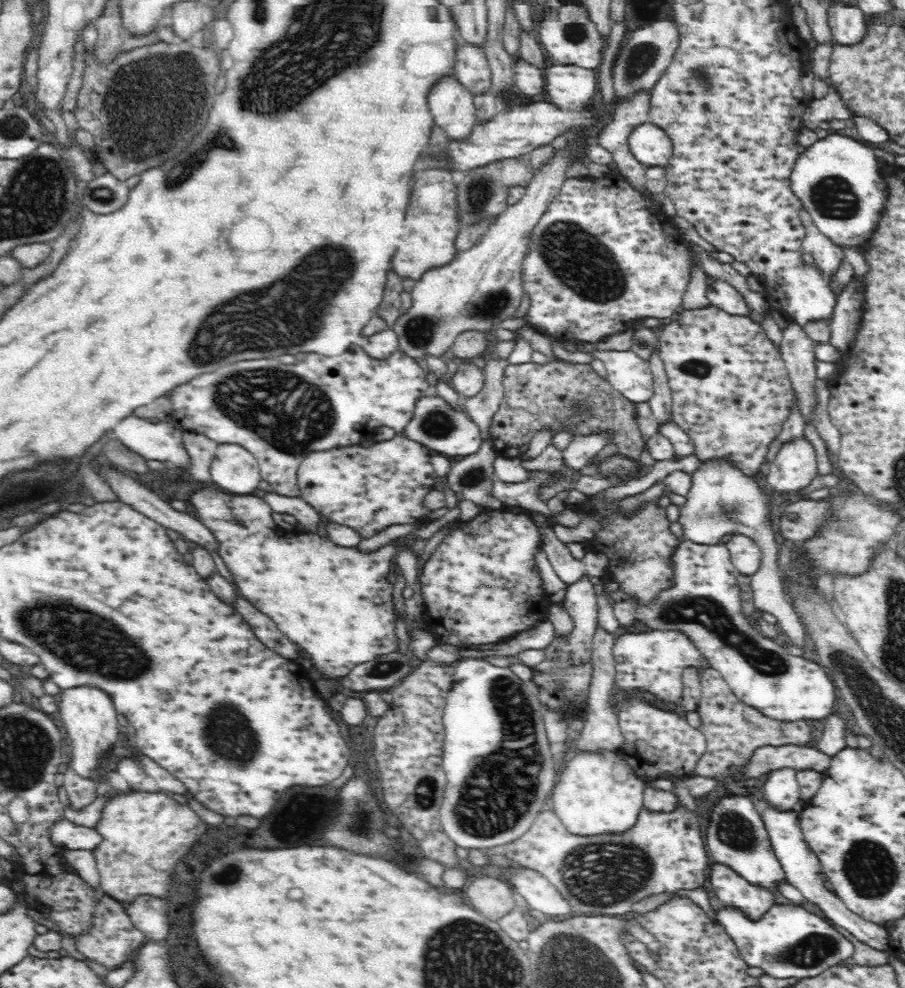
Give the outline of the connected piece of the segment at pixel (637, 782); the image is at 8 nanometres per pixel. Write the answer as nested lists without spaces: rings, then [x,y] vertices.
[[[617,751],[577,752],[558,777],[550,795],[554,803],[553,811],[574,835],[622,834],[634,826],[640,810],[645,806],[643,795],[646,780],[638,777]]]

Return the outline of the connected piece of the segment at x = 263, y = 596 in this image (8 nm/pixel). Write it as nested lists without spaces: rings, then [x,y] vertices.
[[[204,486],[190,496],[190,504],[198,520],[210,530],[217,542],[217,553],[231,572],[233,584],[239,594],[260,612],[268,614],[282,634],[288,636],[294,644],[300,644],[310,654],[312,666],[319,678],[346,678],[352,670],[363,662],[370,662],[376,656],[382,656],[398,650],[396,637],[396,613],[392,605],[392,584],[388,576],[392,572],[394,556],[400,544],[409,540],[430,539],[443,526],[458,519],[459,509],[450,510],[444,518],[434,520],[427,525],[419,525],[409,536],[398,539],[382,547],[378,553],[363,555],[357,548],[344,548],[334,541],[324,541],[318,534],[284,534],[272,522],[271,506],[258,496],[228,496],[216,486]]]

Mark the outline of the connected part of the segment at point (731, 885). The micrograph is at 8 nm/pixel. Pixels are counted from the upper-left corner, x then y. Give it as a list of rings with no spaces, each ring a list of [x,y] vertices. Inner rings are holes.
[[[712,864],[709,867],[710,886],[724,906],[737,908],[740,912],[750,914],[752,918],[760,919],[766,910],[779,901],[776,891],[746,883],[725,864]]]

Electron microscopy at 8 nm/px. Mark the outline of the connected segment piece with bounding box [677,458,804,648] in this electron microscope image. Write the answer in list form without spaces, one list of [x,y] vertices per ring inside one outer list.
[[[713,458],[704,461],[691,474],[691,487],[686,502],[679,506],[678,522],[684,530],[683,539],[696,544],[716,544],[726,535],[743,535],[758,543],[761,550],[759,569],[750,575],[754,592],[753,602],[757,608],[776,616],[779,625],[787,632],[786,642],[804,644],[804,625],[796,618],[796,611],[788,604],[781,587],[778,570],[778,542],[776,526],[772,522],[774,490],[760,484],[758,473],[748,475],[736,463]]]

